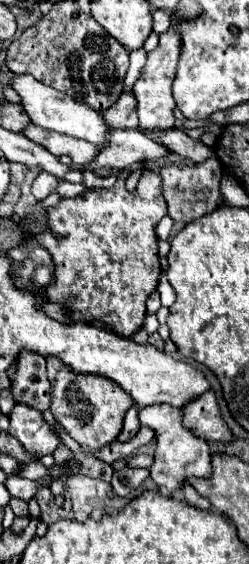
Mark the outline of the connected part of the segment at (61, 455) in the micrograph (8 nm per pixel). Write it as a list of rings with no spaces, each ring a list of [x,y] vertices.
[[[61,440],[61,442],[59,442],[59,446],[55,448],[53,458],[55,458],[55,464],[57,464],[57,466],[61,466],[61,464],[65,464],[67,460],[71,460],[71,458],[73,458],[71,450],[69,450],[69,448],[63,444],[63,440]]]

